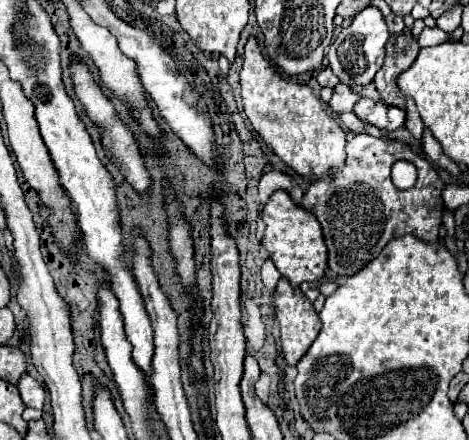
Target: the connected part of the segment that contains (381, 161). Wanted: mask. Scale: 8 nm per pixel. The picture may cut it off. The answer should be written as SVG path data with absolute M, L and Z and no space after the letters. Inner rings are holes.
M366 134L354 136L346 144L346 154L346 164L342 170L336 170L336 178L332 182L312 182L302 200L302 208L312 212L322 226L328 246L328 266L334 274L352 276L360 272L390 240L406 234L418 236L428 244L438 242L444 212L440 196L444 182L426 158L412 152L412 148L400 140L376 140ZM398 160L410 160L418 168L418 182L412 190L398 190L390 180L390 168Z

